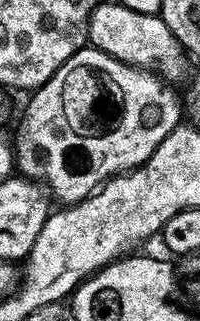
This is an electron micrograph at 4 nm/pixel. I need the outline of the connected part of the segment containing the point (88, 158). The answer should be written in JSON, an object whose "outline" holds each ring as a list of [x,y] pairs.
{"outline":[[[93,47],[78,49],[44,84],[39,85],[37,89],[29,94],[30,102],[26,105],[26,114],[22,117],[22,127],[18,131],[18,145],[16,141],[17,172],[23,177],[28,177],[41,183],[52,194],[53,200],[61,203],[63,206],[74,205],[77,201],[83,201],[85,197],[90,196],[98,186],[109,181],[110,178],[116,177],[120,173],[128,173],[138,165],[146,162],[154,154],[156,147],[160,147],[160,143],[164,143],[164,139],[168,134],[173,129],[178,128],[184,117],[184,105],[180,100],[179,94],[177,97],[174,94],[173,87],[168,84],[170,83],[164,83],[163,78],[155,75],[151,70],[124,63],[120,59],[116,59],[99,49]]]}

